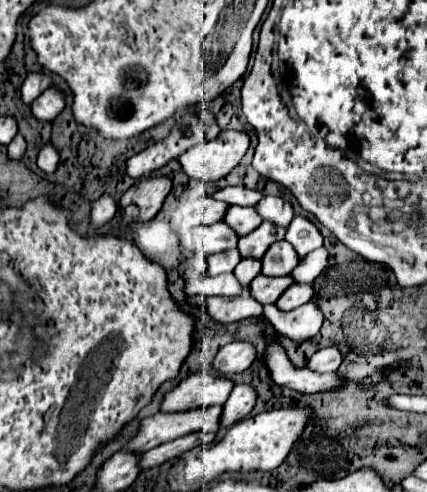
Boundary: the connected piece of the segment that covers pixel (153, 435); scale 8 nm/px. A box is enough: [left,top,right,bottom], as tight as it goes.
[121,406,221,454]

